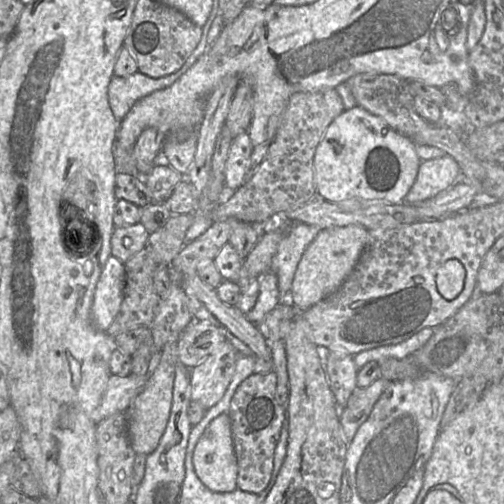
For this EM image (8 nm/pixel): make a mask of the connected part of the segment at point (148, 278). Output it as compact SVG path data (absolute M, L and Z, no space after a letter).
M193 213L172 214L162 227L150 233L145 246L124 263L126 280L123 301L119 312L106 330L112 338L129 330L151 326L161 300L154 289L154 272L158 266L171 265L186 243L186 232L193 221Z

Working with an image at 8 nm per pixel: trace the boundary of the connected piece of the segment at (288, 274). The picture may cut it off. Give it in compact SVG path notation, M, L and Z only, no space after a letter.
M285 222L285 225L270 271L277 276L281 294L288 298L300 259L321 229L301 222Z

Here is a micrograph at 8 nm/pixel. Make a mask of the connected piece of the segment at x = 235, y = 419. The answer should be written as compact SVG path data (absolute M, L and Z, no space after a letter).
M254 372L238 386L227 413L231 420L238 467L237 488L248 493L260 494L271 479L275 449L287 417L286 406L275 400L276 387L275 372Z

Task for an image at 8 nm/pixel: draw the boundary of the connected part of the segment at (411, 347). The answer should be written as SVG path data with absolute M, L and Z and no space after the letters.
M426 327L400 343L362 351L352 355L354 363L360 369L371 361L378 361L384 358L404 359L424 346L433 332L434 328Z

